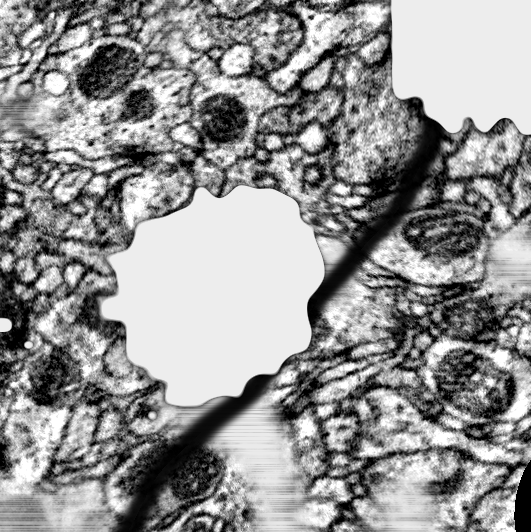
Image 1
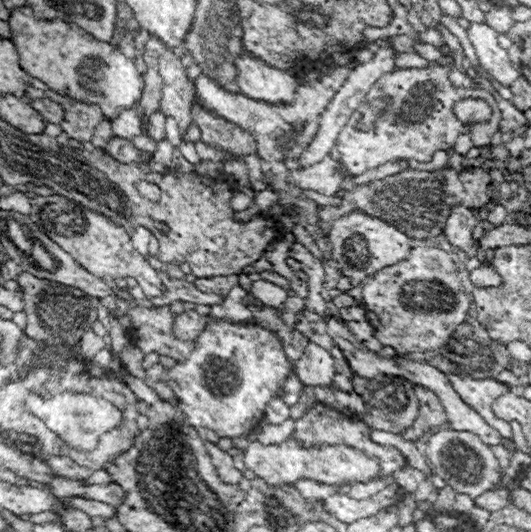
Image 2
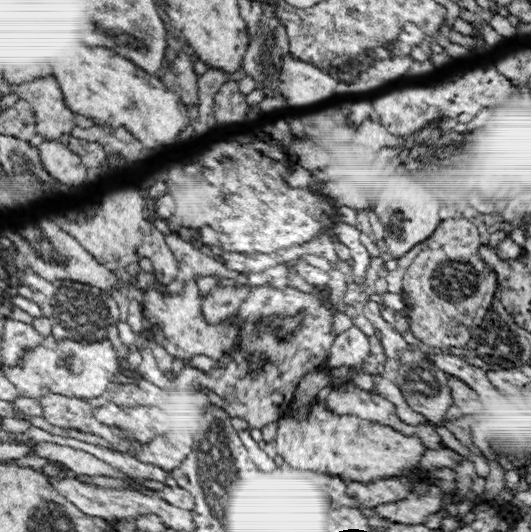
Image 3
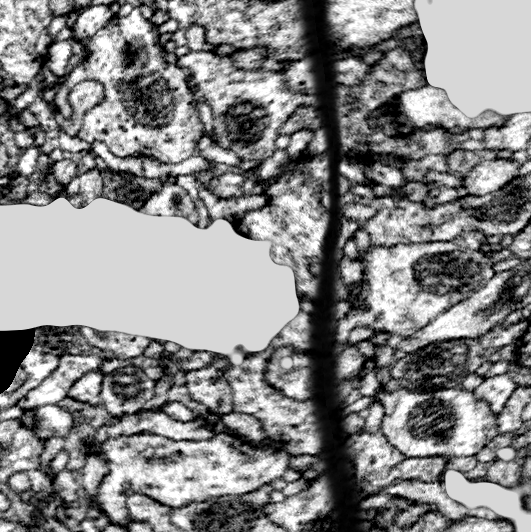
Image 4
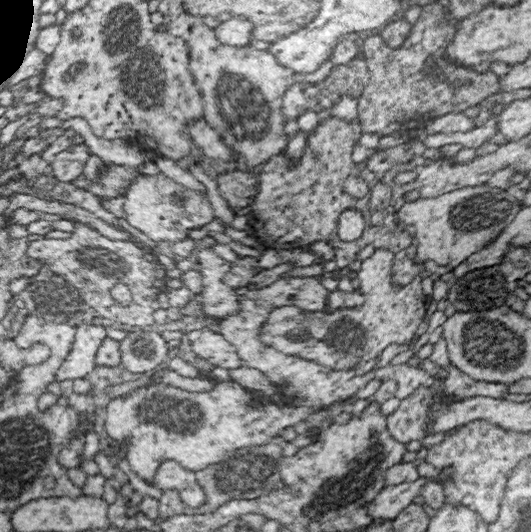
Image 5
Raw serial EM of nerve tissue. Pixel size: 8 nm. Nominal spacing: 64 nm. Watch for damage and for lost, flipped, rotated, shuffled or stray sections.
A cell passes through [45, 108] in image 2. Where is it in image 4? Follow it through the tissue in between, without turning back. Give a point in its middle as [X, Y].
[459, 162]

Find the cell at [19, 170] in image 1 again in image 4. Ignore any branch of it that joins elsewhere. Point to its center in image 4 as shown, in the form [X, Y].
[64, 171]

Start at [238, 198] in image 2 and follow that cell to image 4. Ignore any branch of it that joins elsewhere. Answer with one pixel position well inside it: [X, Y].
[230, 211]

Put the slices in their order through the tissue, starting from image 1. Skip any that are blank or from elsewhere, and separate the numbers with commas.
1, 5, 4, 3, 2

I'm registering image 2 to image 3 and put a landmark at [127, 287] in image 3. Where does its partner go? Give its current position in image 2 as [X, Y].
[109, 294]

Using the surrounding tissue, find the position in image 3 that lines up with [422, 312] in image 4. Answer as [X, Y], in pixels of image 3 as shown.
[96, 245]

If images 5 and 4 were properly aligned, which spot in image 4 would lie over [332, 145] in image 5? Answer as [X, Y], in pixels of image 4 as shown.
[316, 155]

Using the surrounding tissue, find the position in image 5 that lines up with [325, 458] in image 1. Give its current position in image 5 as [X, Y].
[390, 449]

